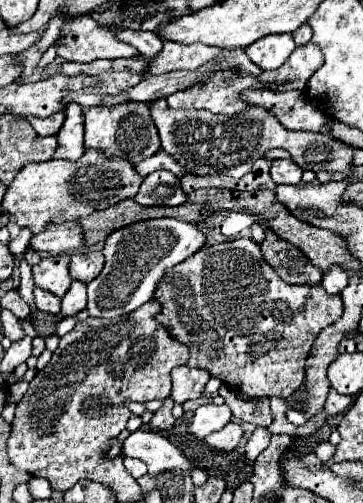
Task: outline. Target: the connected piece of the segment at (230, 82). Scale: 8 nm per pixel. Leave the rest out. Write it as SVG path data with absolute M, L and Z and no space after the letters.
M221 72L209 78L205 84L193 86L193 90L175 92L167 98L171 108L205 108L209 112L233 116L239 110L249 108L239 96L245 88L265 88L257 78L233 72Z

